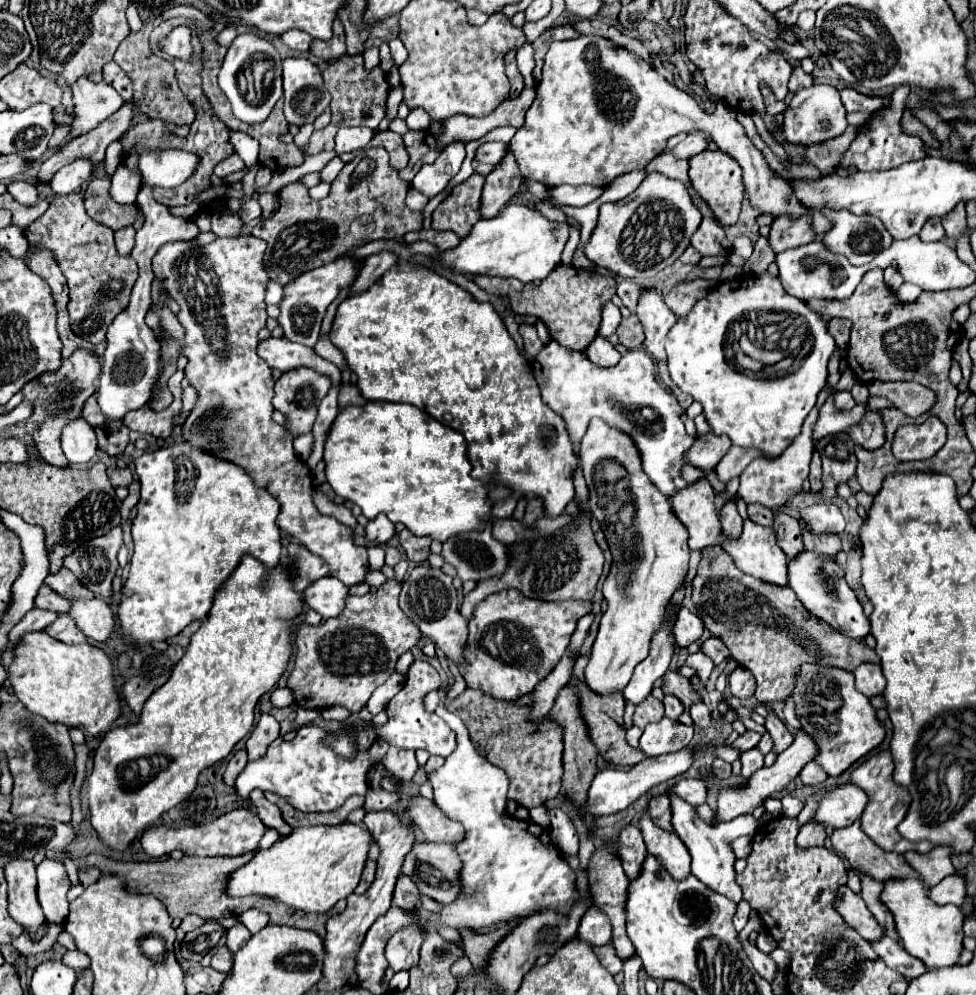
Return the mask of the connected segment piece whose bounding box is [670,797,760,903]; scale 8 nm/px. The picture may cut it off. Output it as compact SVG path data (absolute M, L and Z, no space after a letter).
M670 797L670 799L672 799L672 825L674 825L674 831L678 833L678 837L684 841L684 845L690 851L692 875L698 877L710 889L714 889L716 893L722 893L728 899L740 903L742 889L736 885L736 879L734 879L734 861L736 861L736 857L734 857L734 851L732 851L730 845L732 845L734 839L738 839L742 835L748 835L748 833L754 835L756 829L760 827L760 823L752 815L740 815L740 817L728 821L728 823L720 823L718 827L712 827L696 815L692 805L682 801L680 797Z

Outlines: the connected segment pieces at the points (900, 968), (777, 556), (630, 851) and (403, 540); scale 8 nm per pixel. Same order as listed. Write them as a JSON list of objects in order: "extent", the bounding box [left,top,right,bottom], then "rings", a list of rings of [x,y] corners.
[{"extent":[872,935,926,979],"rings":[[[888,935],[880,937],[878,941],[872,943],[872,949],[878,953],[878,957],[894,971],[906,975],[908,979],[916,979],[920,975],[926,973],[926,965],[922,965],[922,961],[918,961],[916,957],[912,957],[910,953],[906,953],[906,949],[896,943],[894,939],[890,939]]]},{"extent":[720,519,788,585],"rings":[[[744,519],[742,535],[736,539],[724,537],[720,547],[726,549],[740,571],[774,585],[788,583],[788,557],[776,545],[776,537],[770,527],[754,525],[754,521]]]},{"extent":[618,823,646,879],"rings":[[[632,823],[630,825],[624,825],[620,829],[620,835],[618,835],[618,857],[622,861],[622,867],[624,867],[624,873],[628,875],[628,879],[634,879],[640,871],[640,865],[646,857],[646,847],[644,847],[644,839],[642,839],[642,833],[638,827],[634,827]]]},{"extent":[398,529,430,563],"rings":[[[402,529],[398,533],[398,541],[404,547],[406,555],[410,561],[414,563],[422,563],[428,559],[428,551],[430,551],[430,537],[414,537],[408,529]]]}]

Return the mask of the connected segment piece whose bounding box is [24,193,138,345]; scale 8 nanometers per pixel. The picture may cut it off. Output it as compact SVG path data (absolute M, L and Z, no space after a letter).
M80 193L56 197L46 213L24 231L30 247L48 247L68 279L70 287L70 325L78 337L98 345L106 339L112 319L126 309L132 287L138 279L138 265L132 257L120 257L114 245L114 231L92 217L84 209Z

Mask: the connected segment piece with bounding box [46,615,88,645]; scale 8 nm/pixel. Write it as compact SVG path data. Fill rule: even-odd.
M60 615L52 625L46 627L46 633L52 635L54 639L62 641L62 643L84 643L88 641L86 635L78 629L78 625L74 625L74 619L70 615Z

